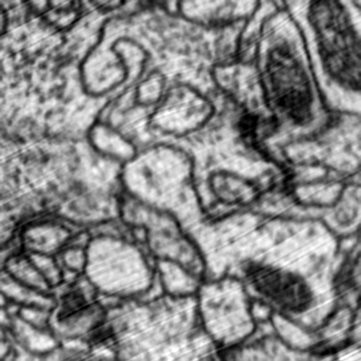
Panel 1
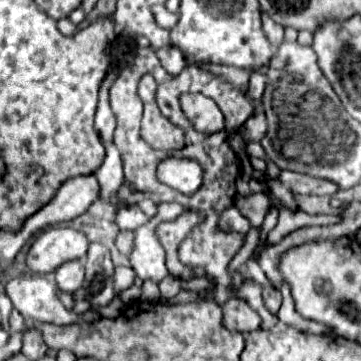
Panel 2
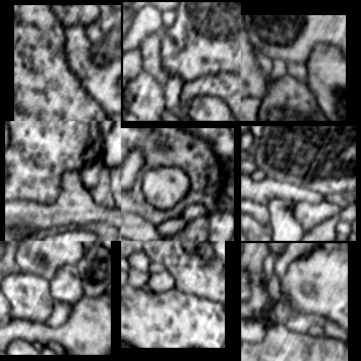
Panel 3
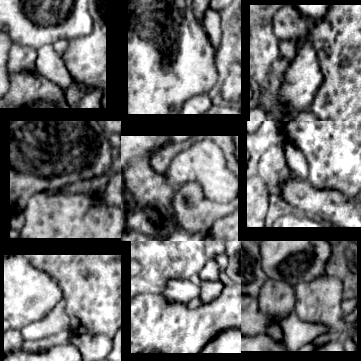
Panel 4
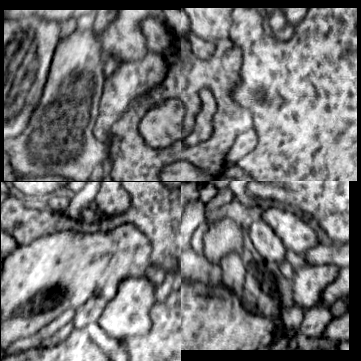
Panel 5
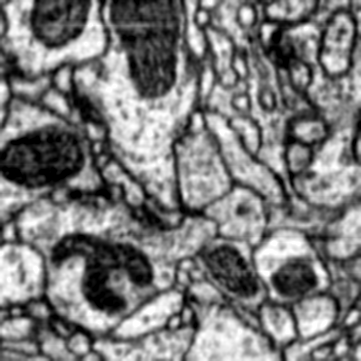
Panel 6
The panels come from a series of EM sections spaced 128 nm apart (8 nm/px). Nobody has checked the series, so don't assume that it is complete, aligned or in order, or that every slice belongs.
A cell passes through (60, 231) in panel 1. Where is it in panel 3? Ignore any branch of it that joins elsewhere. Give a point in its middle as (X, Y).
(43, 251)

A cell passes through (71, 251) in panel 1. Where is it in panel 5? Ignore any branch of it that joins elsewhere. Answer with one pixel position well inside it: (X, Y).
(266, 243)

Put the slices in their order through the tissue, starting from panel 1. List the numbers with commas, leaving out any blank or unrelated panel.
1, 5, 2, 3, 4, 6

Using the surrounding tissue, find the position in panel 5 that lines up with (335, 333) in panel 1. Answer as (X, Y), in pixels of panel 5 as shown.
(10, 335)

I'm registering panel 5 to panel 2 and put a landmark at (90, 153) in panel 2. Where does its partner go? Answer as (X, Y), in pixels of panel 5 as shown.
(261, 157)

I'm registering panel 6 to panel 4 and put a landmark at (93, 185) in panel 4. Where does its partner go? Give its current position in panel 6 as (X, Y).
(84, 188)

